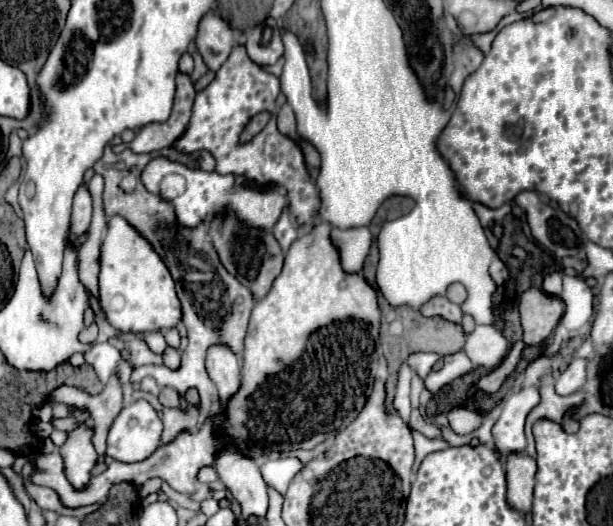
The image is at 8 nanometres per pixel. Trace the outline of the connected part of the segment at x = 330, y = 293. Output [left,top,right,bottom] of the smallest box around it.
[33,223,381,507]

